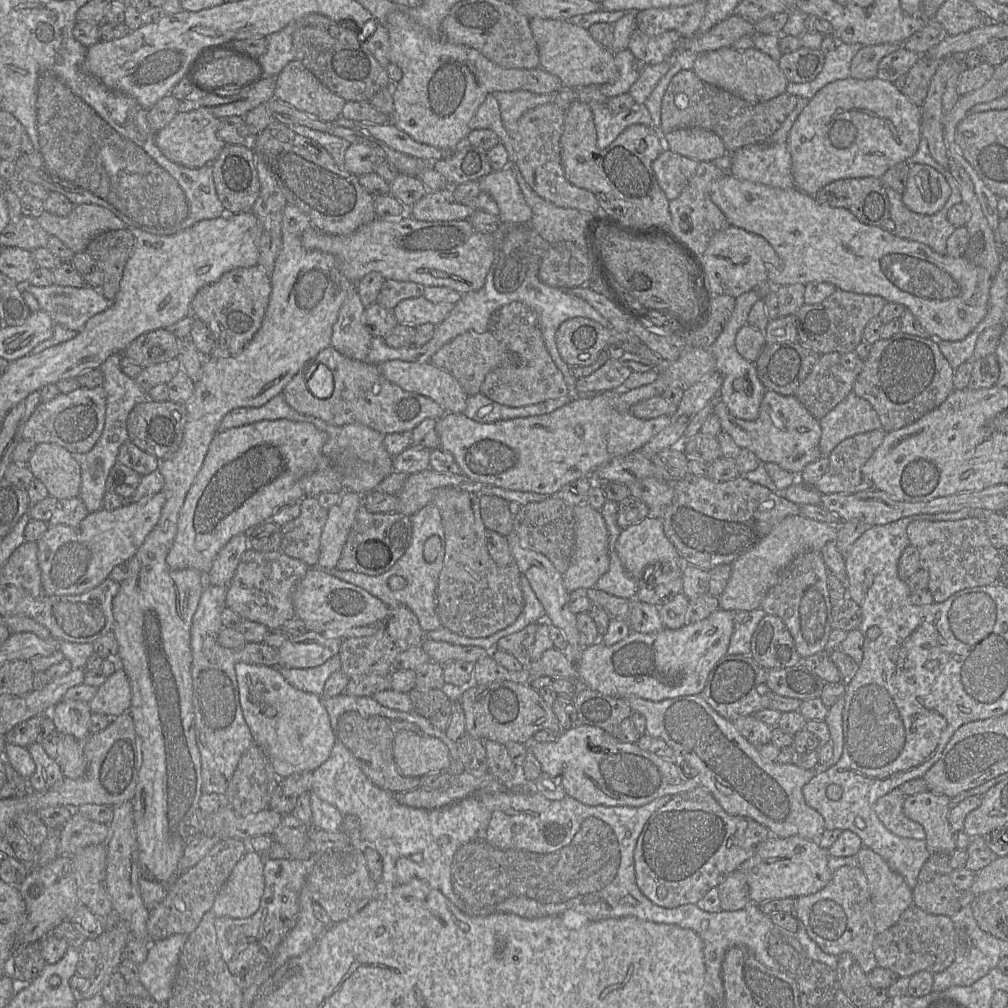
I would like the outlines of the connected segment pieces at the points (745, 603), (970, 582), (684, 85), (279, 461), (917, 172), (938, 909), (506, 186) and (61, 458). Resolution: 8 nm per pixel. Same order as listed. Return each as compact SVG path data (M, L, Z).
M788 516L750 551L731 565L731 576L723 593L718 597L720 609L726 611L751 611L761 607L768 590L778 581L780 573L800 553L806 550L820 551L830 541L835 541L839 526L819 522L805 516Z
M980 515L947 521L914 520L907 527L907 535L910 545L919 551L920 569L929 573L927 589L931 592L934 602L945 601L954 593L965 588L1000 582L998 577L1004 561L998 549L992 545Z
M682 70L669 84L661 107L661 126L659 132L664 135L678 129L702 128L717 134L722 140L727 153L733 153L744 146L767 143L769 138L782 126L788 115L793 111L798 102L798 97L785 92L771 100L752 103L721 88L701 80L693 70Z
M287 419L262 420L219 431L187 493L178 519L177 534L166 557L168 566L174 570L195 569L207 574L218 553L232 537L247 533L253 527L270 520L280 506L300 501L305 496L301 480L328 466L328 460L322 454L326 441L325 433L313 424Z
M912 164L905 191L904 205L911 211L933 215L940 211L951 195L946 178L926 164Z
M931 853L913 888L913 904L924 912L951 917L962 907L960 891L951 880L949 855Z
M509 167L492 171L477 181L481 191L488 193L497 203L498 217L502 222L530 222L532 211L524 199L513 171Z
M55 443L36 444L27 466L33 476L44 484L49 496L57 499L79 496L81 469L66 448Z

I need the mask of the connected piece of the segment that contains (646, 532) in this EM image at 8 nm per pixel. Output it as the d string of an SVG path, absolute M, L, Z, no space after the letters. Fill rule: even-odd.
M648 516L644 520L623 529L615 548L627 573L638 582L643 578L648 567L661 566L660 569L663 572L675 571L680 573L685 567L678 551L664 533L662 520L656 516Z

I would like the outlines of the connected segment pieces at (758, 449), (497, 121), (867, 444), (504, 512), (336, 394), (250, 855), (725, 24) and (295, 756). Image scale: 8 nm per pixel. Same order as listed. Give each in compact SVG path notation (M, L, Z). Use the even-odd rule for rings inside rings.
M766 390L760 404L756 420L746 421L730 414L723 401L716 399L713 413L720 421L720 426L742 449L752 451L761 463L776 463L782 469L799 475L803 468L822 457L819 450L821 427L795 396L783 396L772 390Z
M493 94L487 95L479 106L474 117L470 120L469 127L470 130L490 129L495 132L500 143L504 145L508 152L509 164L516 165L513 138L508 134L502 123L499 104Z
M874 430L842 441L829 454L826 473L813 485L822 495L852 494L872 488L863 477L862 468L882 444L886 432Z
M494 495L479 496L481 516L486 529L508 537L513 531L513 519L509 502Z
M333 346L323 349L303 370L297 373L282 392L286 402L297 412L319 418L327 424L343 427L361 424L384 435L413 431L428 418L439 420L446 411L434 400L403 390L388 381L380 372L378 365L346 357ZM319 365L330 369L334 378L334 390L326 399L315 397L307 382Z
M249 849L235 865L210 910L216 918L243 919L258 910L265 886L263 861L261 854Z
M732 15L705 33L681 38L678 42L678 50L689 50L700 55L731 47L739 38L756 34L754 24L738 15Z
M237 662L235 671L244 719L278 778L318 769L337 741L322 698L291 686L278 667Z

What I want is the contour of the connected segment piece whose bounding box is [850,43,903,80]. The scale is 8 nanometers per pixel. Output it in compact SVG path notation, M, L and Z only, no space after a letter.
M891 43L863 46L852 59L850 76L859 80L876 77L881 60L900 47L903 47L903 45Z

